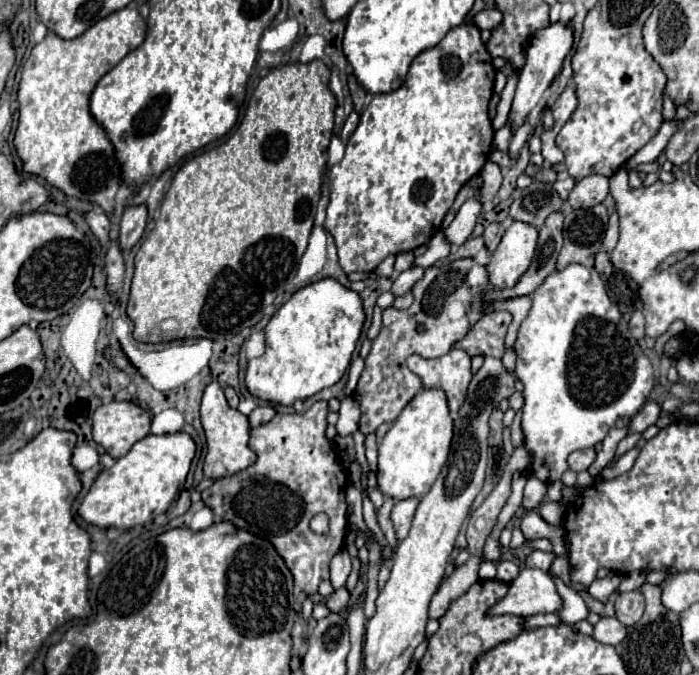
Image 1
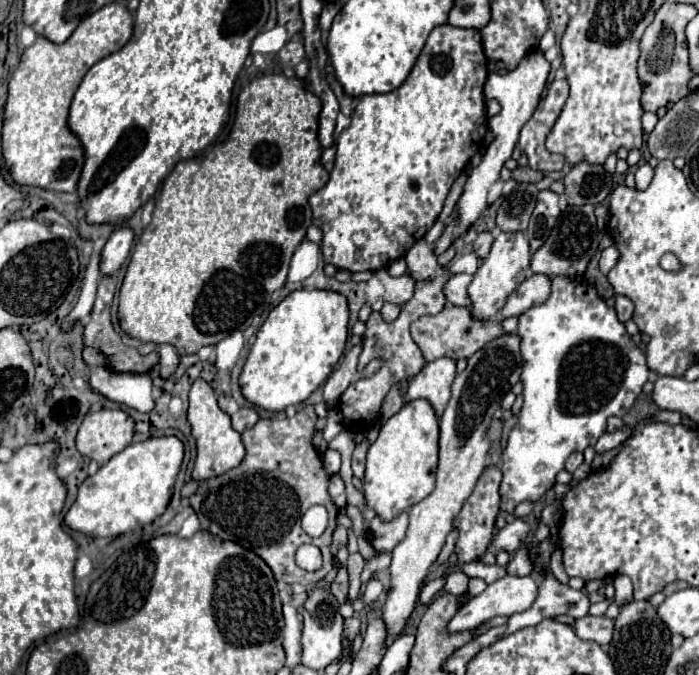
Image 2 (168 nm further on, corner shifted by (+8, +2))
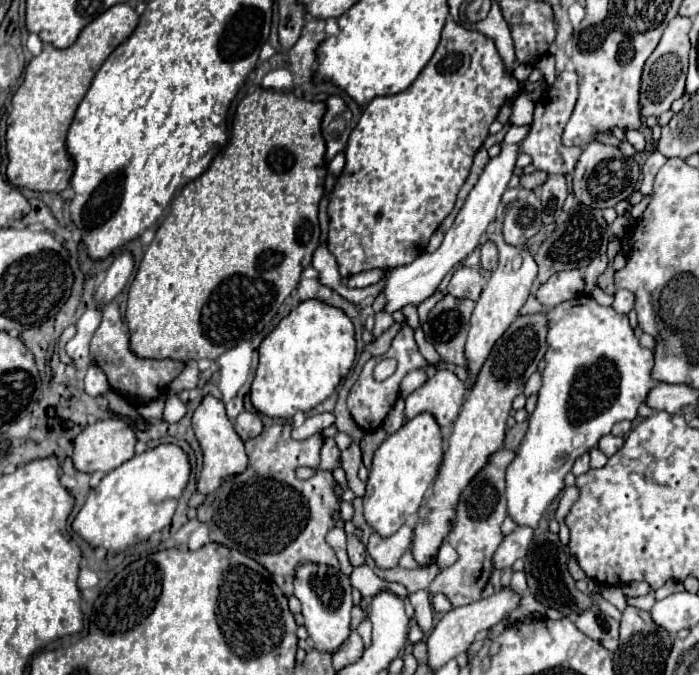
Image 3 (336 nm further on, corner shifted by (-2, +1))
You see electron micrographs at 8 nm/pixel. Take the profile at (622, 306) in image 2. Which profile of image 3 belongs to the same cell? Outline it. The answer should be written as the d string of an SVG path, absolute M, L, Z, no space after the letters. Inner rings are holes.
M622 288L616 290L612 308L614 308L616 312L620 312L620 314L628 314L628 312L634 308L634 294L628 292L628 290L622 290Z

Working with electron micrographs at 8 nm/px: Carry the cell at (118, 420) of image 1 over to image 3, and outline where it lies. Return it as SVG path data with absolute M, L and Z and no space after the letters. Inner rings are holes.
M108 418L108 420L98 420L90 426L86 426L74 440L74 454L72 454L72 462L74 468L78 472L86 472L92 474L96 470L100 472L112 472L114 468L118 468L120 464L128 462L134 456L134 444L136 444L136 436L134 430L120 418Z

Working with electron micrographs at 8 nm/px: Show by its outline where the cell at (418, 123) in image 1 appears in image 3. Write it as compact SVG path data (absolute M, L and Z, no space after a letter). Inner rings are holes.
M448 20L432 60L412 86L394 96L374 98L366 106L350 134L346 166L328 196L328 250L336 256L342 278L372 268L392 270L410 264L428 248L432 234L452 212L458 190L470 174L472 158L484 144L490 124L504 104L512 104L518 98L518 90L522 90L522 86L506 64L502 64L494 40Z

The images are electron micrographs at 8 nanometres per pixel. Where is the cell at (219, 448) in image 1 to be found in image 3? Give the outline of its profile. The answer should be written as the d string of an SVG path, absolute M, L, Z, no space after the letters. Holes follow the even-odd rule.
M206 396L202 400L202 404L196 408L196 412L192 416L192 428L194 428L196 440L200 442L202 454L204 454L204 466L202 466L202 474L198 478L198 492L210 494L222 484L224 478L244 472L248 466L248 456L244 452L244 442L240 440L232 422L226 416L224 404L220 400L216 400L214 396Z

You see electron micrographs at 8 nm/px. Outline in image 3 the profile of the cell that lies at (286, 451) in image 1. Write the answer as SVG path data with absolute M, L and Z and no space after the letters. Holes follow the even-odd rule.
M276 424L276 426L264 426L262 434L246 442L246 454L248 454L248 468L246 472L230 478L220 486L216 492L206 496L204 504L198 508L198 520L204 522L210 528L210 540L224 544L232 550L242 552L244 556L250 556L252 560L258 560L270 574L280 576L294 576L294 568L300 562L320 562L328 566L338 566L334 550L326 544L324 536L334 526L332 512L338 510L338 498L334 494L334 476L330 470L320 470L320 448L322 448L322 434L314 434L308 440L292 440L290 438L290 424ZM298 466L314 468L316 474L308 480L296 478L294 470Z

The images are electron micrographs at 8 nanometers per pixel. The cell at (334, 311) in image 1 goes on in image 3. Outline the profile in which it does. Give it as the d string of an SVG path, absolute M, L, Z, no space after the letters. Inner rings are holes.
M306 300L262 340L258 354L260 364L250 390L252 406L270 418L292 418L296 412L308 412L322 404L350 372L356 356L354 324L342 310Z

